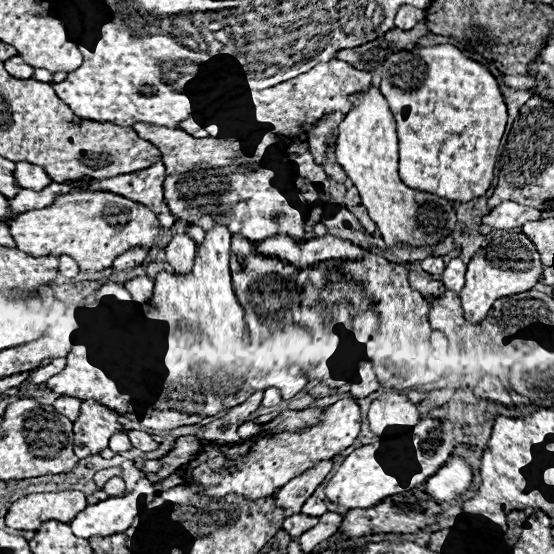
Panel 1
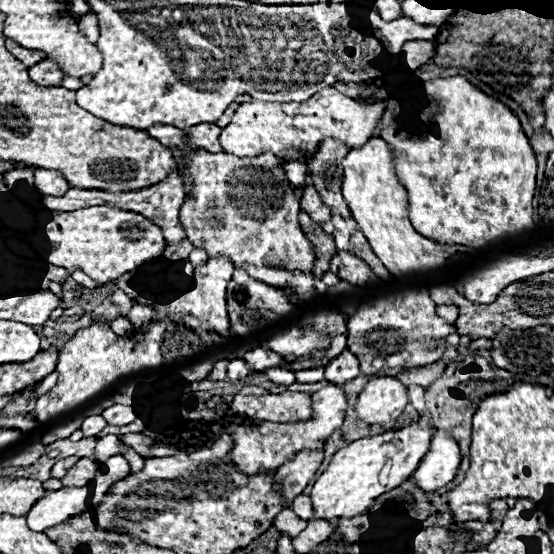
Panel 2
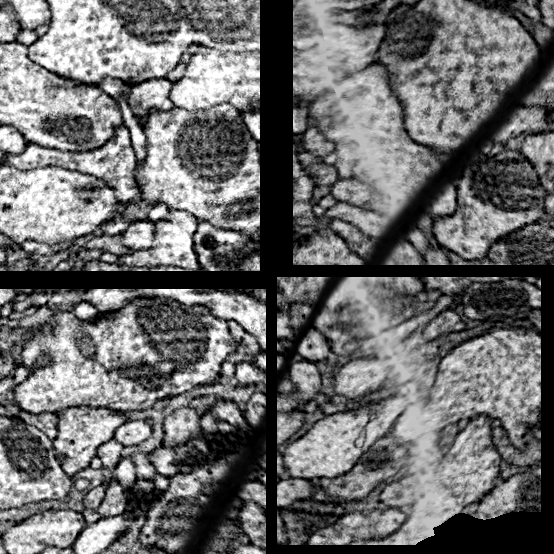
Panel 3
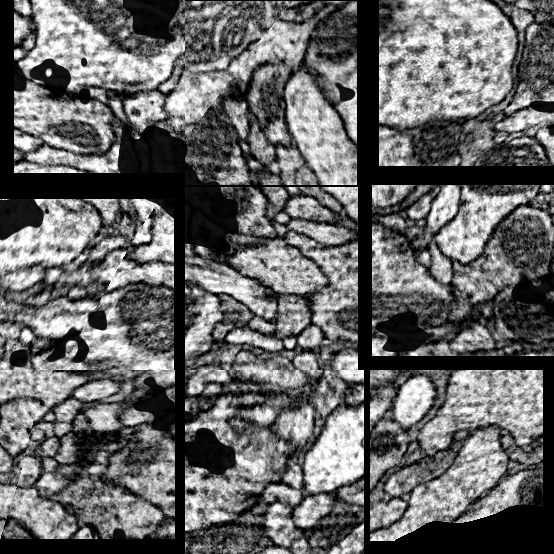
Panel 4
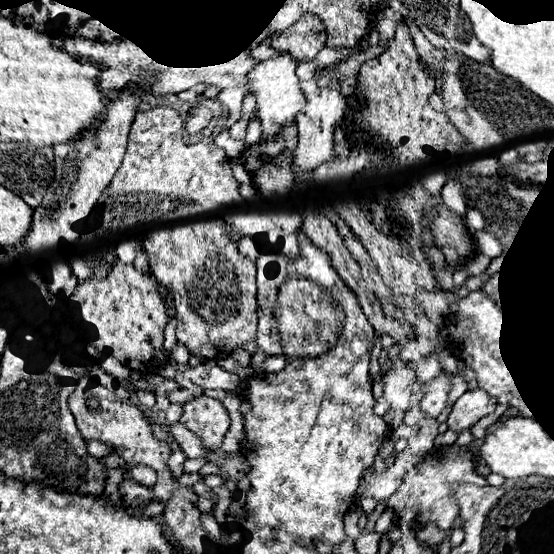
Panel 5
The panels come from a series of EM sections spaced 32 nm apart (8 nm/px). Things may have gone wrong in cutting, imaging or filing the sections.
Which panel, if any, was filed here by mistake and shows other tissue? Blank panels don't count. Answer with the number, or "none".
5

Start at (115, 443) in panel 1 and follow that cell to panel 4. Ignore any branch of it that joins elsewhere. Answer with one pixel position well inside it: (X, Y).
(65, 412)

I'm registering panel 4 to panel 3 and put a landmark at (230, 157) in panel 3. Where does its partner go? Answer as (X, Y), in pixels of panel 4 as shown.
(215, 147)

